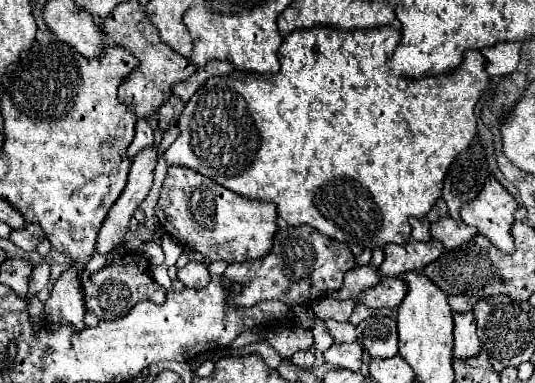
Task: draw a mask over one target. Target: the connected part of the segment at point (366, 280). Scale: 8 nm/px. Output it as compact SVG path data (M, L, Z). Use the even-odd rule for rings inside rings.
M364 265L364 267L352 267L346 275L344 275L344 283L338 291L328 293L332 299L336 301L344 301L348 297L358 297L364 289L374 287L380 283L380 275L376 271L374 265Z

